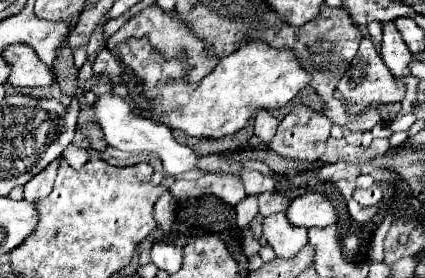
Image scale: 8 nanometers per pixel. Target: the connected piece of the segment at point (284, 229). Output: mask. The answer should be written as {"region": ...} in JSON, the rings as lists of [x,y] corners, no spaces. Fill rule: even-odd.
{"region":[[[285,212],[271,214],[263,220],[263,234],[279,258],[293,258],[307,244],[307,228],[293,226]]]}

